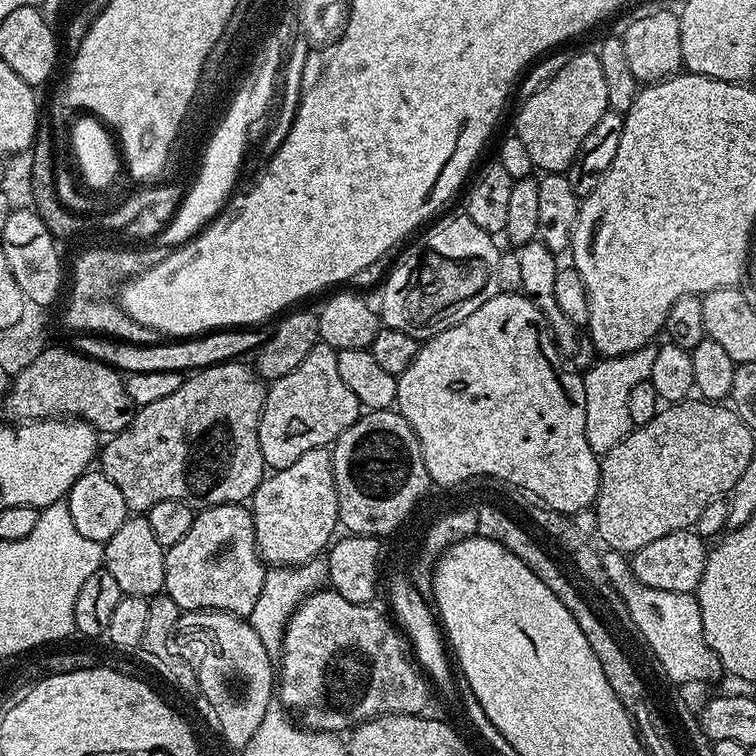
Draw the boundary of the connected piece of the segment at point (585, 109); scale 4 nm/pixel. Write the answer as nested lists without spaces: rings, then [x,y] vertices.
[[[595,51],[580,52],[570,55],[569,61],[558,74],[542,86],[532,97],[525,99],[520,105],[520,113],[516,116],[516,128],[514,134],[526,146],[526,154],[530,154],[533,169],[544,174],[564,174],[574,162],[586,134],[594,130],[598,118],[609,111],[606,98],[606,77],[602,74],[602,62]]]

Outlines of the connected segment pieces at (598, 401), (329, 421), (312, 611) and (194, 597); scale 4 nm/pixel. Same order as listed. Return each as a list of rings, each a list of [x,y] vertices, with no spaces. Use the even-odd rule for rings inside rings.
[[[653,343],[631,351],[630,354],[599,359],[583,373],[586,393],[586,438],[590,448],[603,456],[625,439],[633,428],[630,418],[630,393],[639,382],[651,379],[658,346]]]
[[[319,343],[302,358],[302,366],[290,370],[282,378],[271,381],[264,394],[264,405],[258,422],[258,442],[262,446],[262,458],[269,469],[285,468],[290,462],[298,462],[306,450],[331,445],[358,418],[358,405],[353,392],[342,382],[338,374],[337,349],[326,343]]]
[[[331,590],[313,592],[293,610],[278,653],[278,700],[296,724],[310,732],[344,734],[379,715],[415,716],[425,711],[429,681],[410,655],[407,639],[385,616],[372,604],[349,602],[342,594]]]
[[[219,504],[196,512],[186,538],[164,553],[164,592],[184,612],[229,612],[248,618],[262,591],[266,565],[256,548],[251,511],[244,504]]]

